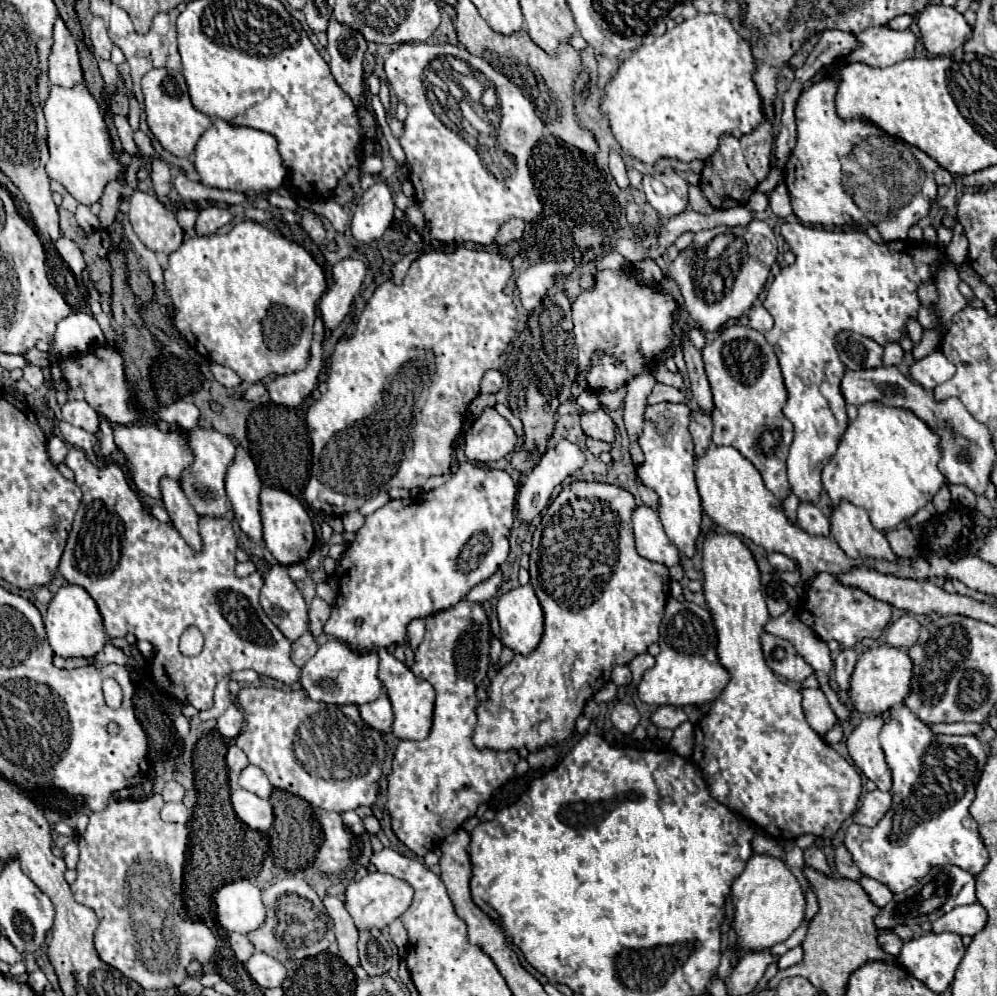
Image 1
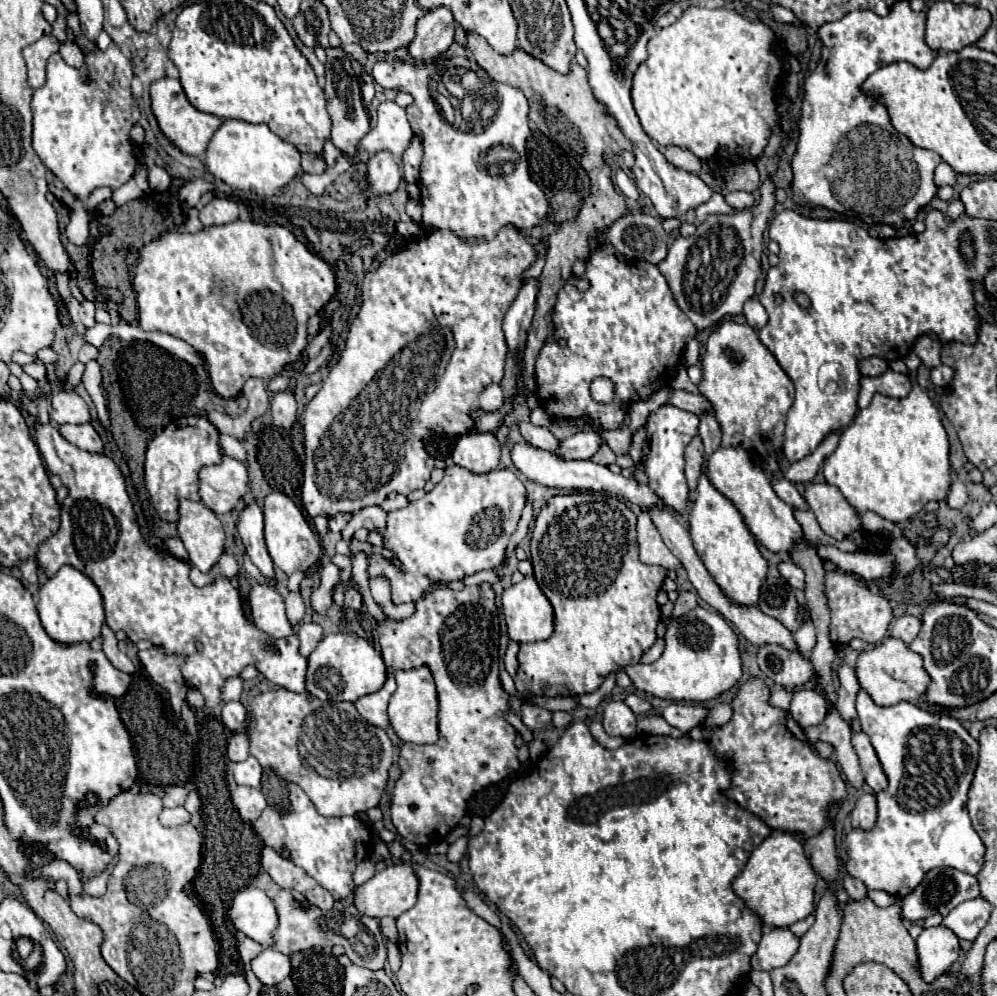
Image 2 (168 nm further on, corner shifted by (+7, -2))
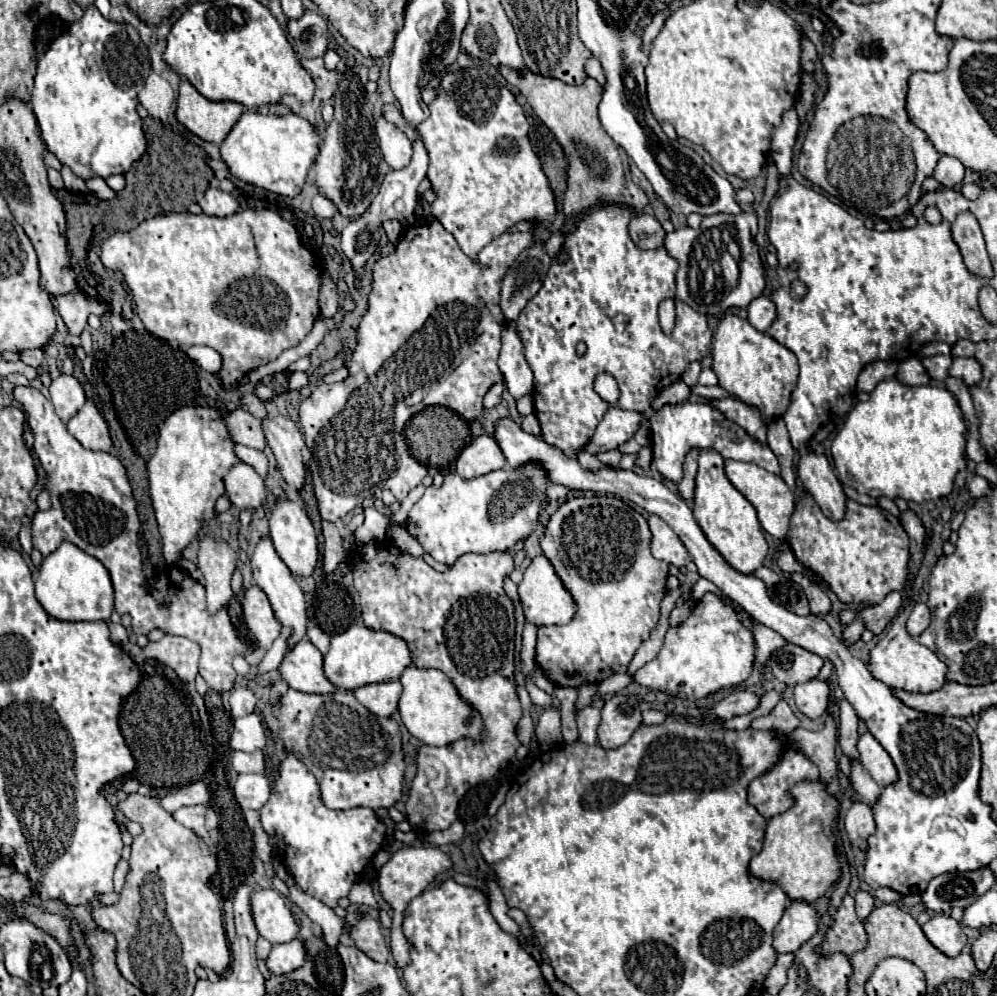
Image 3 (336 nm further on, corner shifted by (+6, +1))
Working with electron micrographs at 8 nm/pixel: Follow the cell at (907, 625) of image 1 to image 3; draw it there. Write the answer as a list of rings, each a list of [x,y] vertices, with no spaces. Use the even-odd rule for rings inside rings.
[[[921,601],[915,603],[915,607],[913,607],[913,611],[911,611],[909,619],[907,619],[907,631],[909,631],[909,635],[913,639],[917,639],[929,627],[929,623],[931,623],[931,611],[929,611],[929,607],[925,603],[921,603]]]

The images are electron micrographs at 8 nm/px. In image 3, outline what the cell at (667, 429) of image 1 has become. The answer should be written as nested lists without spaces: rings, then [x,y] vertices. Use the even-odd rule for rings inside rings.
[[[685,401],[679,405],[665,405],[663,409],[651,415],[649,423],[651,423],[653,463],[663,477],[675,483],[681,481],[683,477],[681,465],[689,449],[699,449],[699,451],[713,449],[721,453],[725,459],[751,461],[771,473],[779,473],[779,463],[775,453],[767,445],[757,443],[747,431],[741,431],[737,423],[733,423],[731,419],[725,419],[725,415],[721,415],[721,411],[717,411],[709,401]]]

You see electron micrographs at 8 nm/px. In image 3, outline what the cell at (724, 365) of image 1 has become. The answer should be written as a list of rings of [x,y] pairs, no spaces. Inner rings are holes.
[[[725,315],[715,329],[711,357],[719,385],[735,399],[755,405],[767,421],[779,419],[785,413],[799,375],[797,357],[785,345],[777,343],[771,335],[757,331],[749,321],[737,315]]]

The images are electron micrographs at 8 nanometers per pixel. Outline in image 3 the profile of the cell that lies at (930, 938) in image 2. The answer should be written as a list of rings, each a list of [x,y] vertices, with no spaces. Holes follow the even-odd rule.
[[[935,915],[923,925],[923,933],[927,939],[945,955],[955,957],[967,943],[967,935],[963,933],[961,925],[947,915]]]

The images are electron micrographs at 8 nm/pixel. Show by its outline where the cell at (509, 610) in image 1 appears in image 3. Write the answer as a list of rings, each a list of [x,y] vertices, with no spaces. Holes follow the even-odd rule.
[[[545,555],[535,557],[527,567],[525,577],[519,583],[519,597],[525,611],[525,619],[535,625],[563,625],[569,623],[577,613],[577,603],[573,603],[573,595],[565,591],[565,585],[561,583],[561,579],[557,579],[557,571],[553,571],[553,563],[549,563]]]

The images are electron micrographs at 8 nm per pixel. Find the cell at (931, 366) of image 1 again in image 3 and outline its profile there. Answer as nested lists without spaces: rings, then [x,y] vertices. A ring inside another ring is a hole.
[[[957,357],[949,369],[951,377],[961,379],[967,387],[975,387],[981,381],[981,365],[971,357]]]

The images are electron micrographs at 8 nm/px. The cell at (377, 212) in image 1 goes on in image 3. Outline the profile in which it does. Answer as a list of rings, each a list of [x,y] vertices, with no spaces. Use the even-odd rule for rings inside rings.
[[[377,113],[375,129],[385,161],[391,165],[391,169],[403,169],[413,155],[413,141],[395,123],[387,121],[383,113]]]

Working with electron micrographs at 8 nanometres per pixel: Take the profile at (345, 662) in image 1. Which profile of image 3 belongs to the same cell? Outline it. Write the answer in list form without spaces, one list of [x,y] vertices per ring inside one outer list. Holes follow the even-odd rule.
[[[351,625],[345,633],[331,637],[331,649],[325,655],[325,675],[339,689],[353,691],[367,683],[397,681],[411,665],[411,651],[403,639],[387,631],[373,631],[365,625]]]

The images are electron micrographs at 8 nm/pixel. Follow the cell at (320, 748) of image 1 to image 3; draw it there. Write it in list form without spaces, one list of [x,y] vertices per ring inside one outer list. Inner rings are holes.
[[[289,689],[273,713],[279,719],[277,741],[295,751],[317,777],[321,799],[331,809],[393,807],[403,795],[405,761],[399,723],[377,717],[363,707],[351,691],[309,695]]]

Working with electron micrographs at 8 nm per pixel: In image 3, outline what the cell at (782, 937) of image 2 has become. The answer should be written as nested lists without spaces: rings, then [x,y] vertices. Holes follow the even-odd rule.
[[[791,901],[783,919],[775,927],[773,945],[777,953],[797,951],[805,941],[817,933],[819,915],[807,901]]]

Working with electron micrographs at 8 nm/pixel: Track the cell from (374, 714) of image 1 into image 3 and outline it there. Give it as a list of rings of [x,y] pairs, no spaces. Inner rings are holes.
[[[369,683],[363,687],[357,687],[353,691],[355,699],[365,705],[371,713],[379,717],[391,717],[393,711],[397,711],[397,701],[401,695],[401,683]]]

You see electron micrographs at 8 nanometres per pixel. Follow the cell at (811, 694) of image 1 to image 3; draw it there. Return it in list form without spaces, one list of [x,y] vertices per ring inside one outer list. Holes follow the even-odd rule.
[[[811,679],[809,683],[799,683],[799,685],[795,685],[793,693],[795,693],[797,709],[811,719],[821,717],[825,713],[825,709],[829,707],[831,689],[829,689],[827,681]]]

